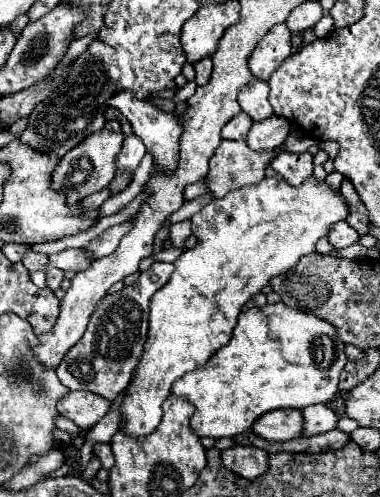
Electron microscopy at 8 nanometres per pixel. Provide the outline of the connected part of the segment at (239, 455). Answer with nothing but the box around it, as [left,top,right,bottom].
[221,446,269,480]

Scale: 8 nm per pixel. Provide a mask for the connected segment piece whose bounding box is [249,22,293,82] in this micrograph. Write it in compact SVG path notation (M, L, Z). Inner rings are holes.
M281 22L273 30L269 30L267 36L257 44L253 56L249 58L249 68L257 78L269 82L271 74L277 70L277 66L281 66L285 58L291 56L291 52L291 32L287 24Z

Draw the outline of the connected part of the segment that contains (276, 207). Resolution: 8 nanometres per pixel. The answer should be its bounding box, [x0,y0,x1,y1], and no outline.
[121,176,349,436]

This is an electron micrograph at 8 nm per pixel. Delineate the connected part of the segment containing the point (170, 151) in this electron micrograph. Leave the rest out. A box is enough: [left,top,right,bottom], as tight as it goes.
[107,90,181,172]

